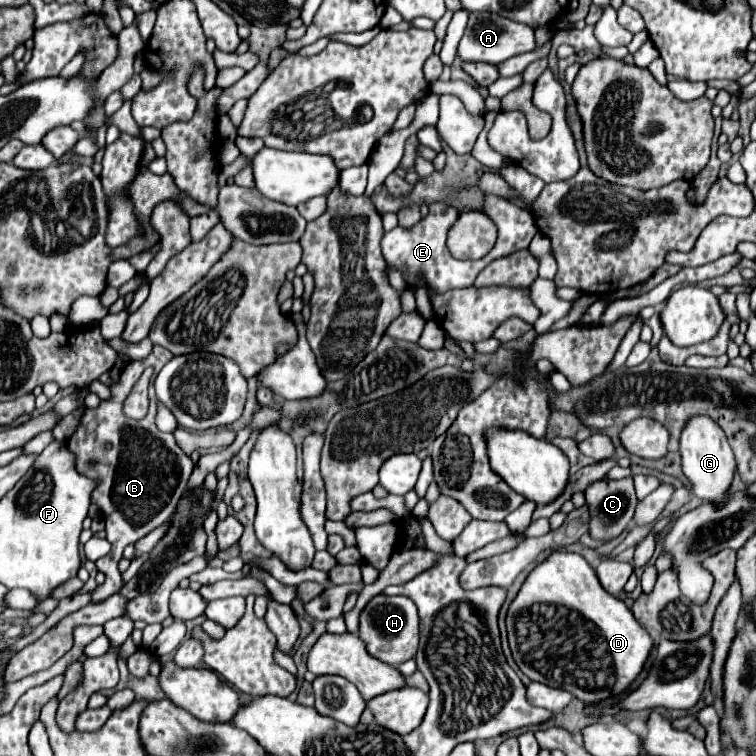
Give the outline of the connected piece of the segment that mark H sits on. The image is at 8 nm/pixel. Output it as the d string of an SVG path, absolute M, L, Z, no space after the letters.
M374 596L360 614L360 640L366 644L370 656L390 666L398 666L410 658L414 658L418 650L418 612L416 604L404 596Z

